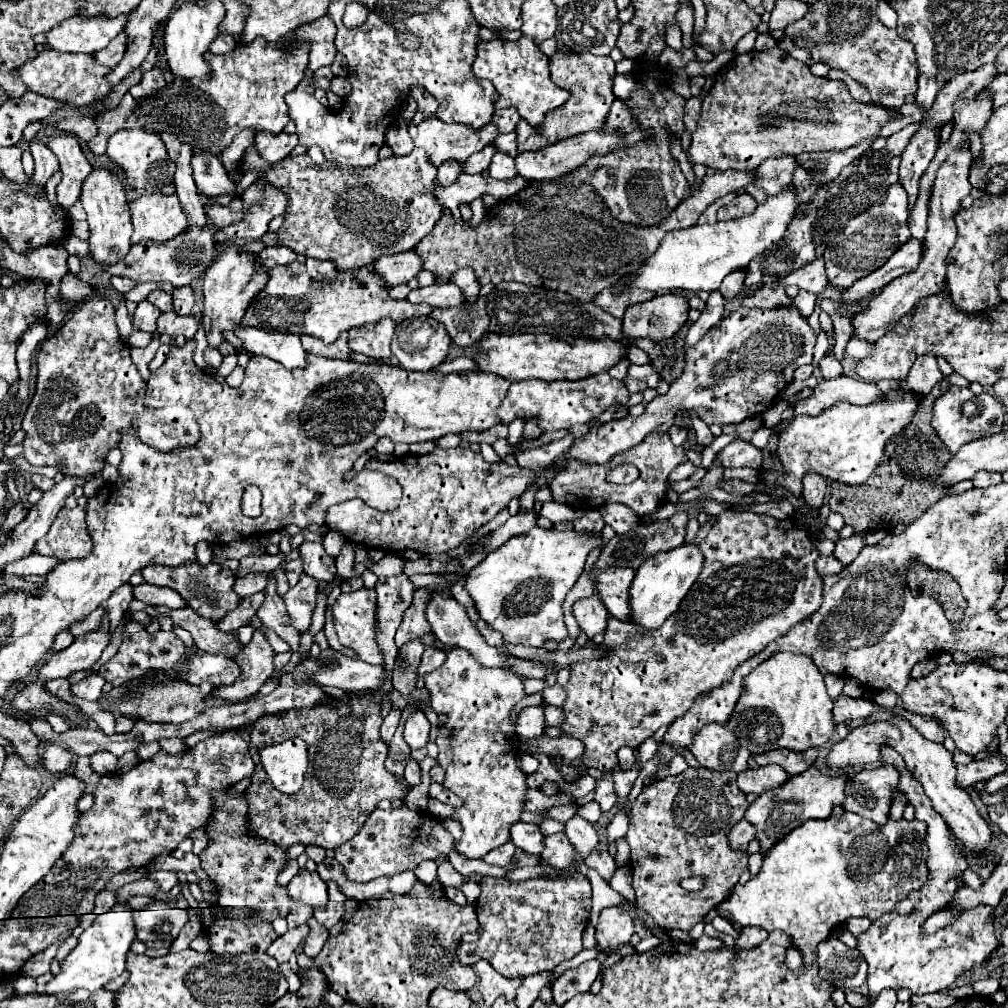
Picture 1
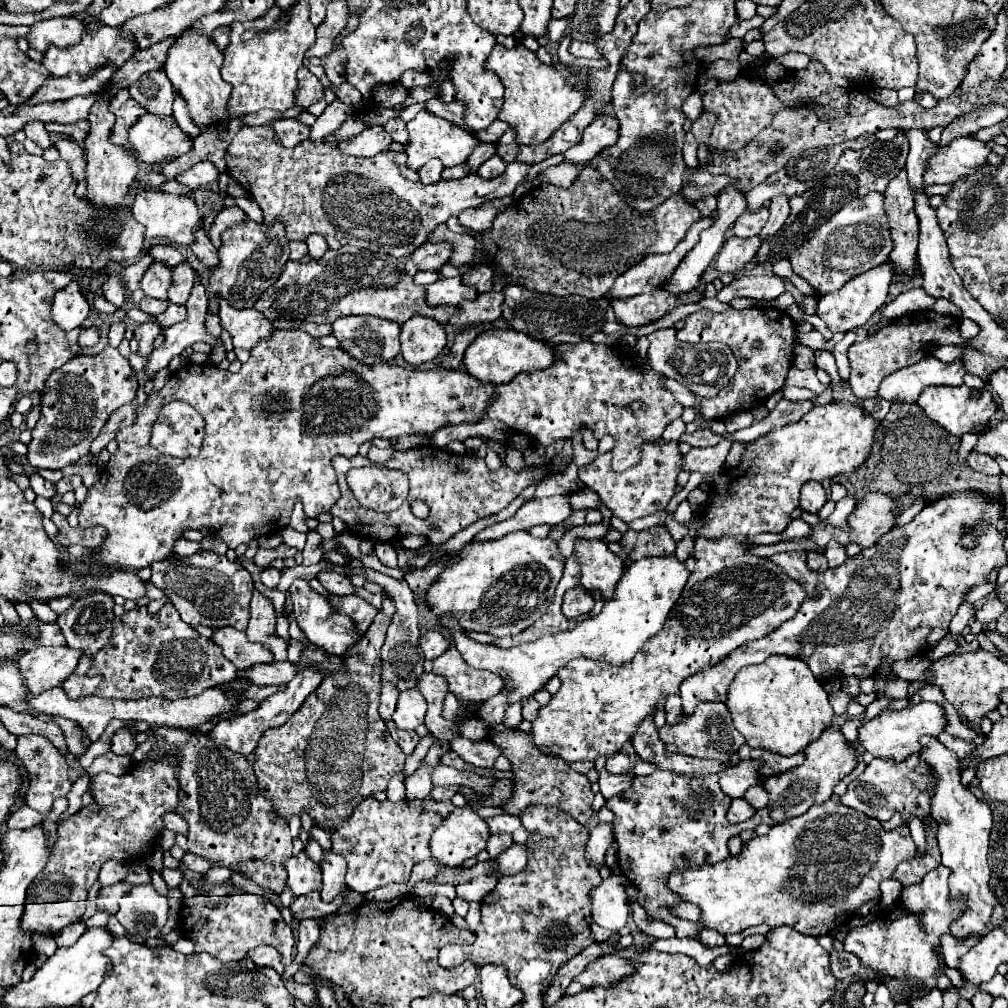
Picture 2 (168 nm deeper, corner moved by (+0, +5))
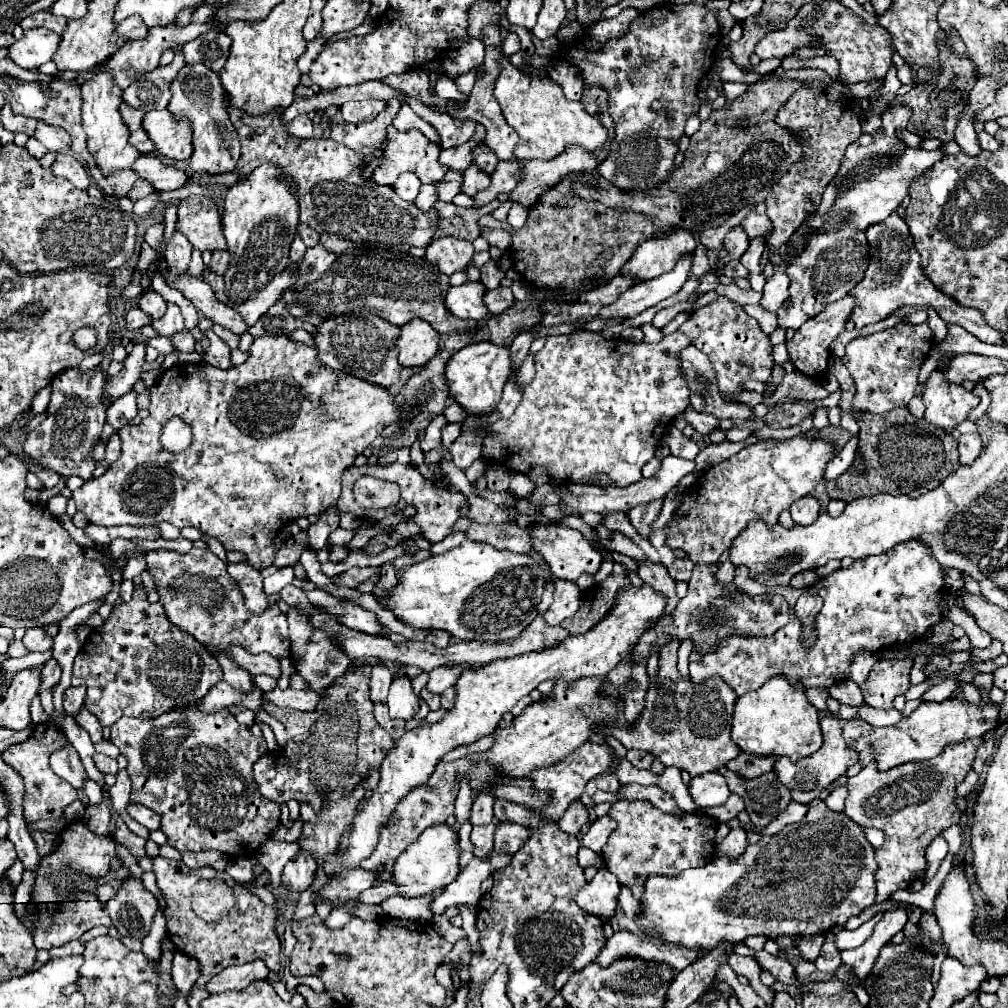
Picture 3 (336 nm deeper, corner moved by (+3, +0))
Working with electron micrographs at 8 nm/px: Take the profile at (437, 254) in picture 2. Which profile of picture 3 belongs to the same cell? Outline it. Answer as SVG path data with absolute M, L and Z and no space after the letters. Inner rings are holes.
M440 238L434 240L426 250L426 260L440 266L440 272L454 274L464 270L474 256L474 248L470 242L458 238Z

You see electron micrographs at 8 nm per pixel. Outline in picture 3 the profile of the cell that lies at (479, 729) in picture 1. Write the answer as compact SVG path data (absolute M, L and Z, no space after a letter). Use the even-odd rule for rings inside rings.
M446 824L426 828L418 840L400 854L392 866L392 882L398 886L398 896L404 898L418 898L426 896L434 890L440 890L456 880L460 866L458 866L460 846L458 846L458 834L454 828L448 828Z

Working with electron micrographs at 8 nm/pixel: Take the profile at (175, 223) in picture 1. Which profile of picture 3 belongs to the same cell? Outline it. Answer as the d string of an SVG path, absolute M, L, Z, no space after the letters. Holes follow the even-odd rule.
M190 196L178 204L176 230L188 236L198 250L226 250L222 234L222 218L212 198Z

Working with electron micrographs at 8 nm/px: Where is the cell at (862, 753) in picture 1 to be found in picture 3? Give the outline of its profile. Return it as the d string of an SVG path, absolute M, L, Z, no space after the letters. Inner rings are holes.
M946 698L944 702L922 702L910 718L904 718L900 720L900 724L888 728L874 728L860 718L852 718L844 724L844 740L858 752L862 766L876 762L882 770L890 770L904 762L930 760L940 754L946 744L984 736L1002 722L998 710L1000 708L996 704L982 702L980 706L976 706L962 698Z

